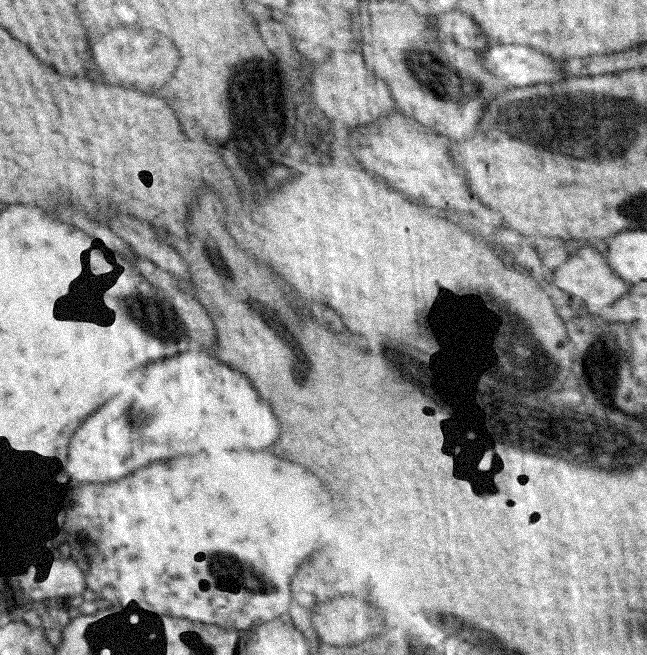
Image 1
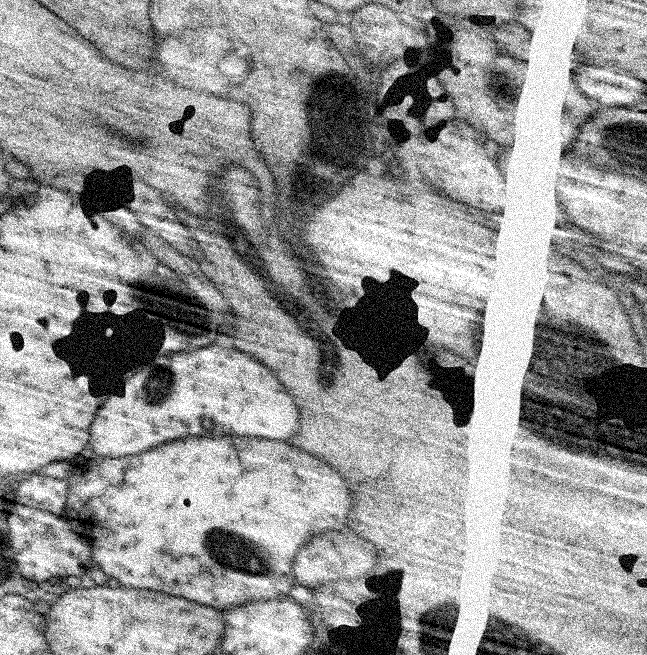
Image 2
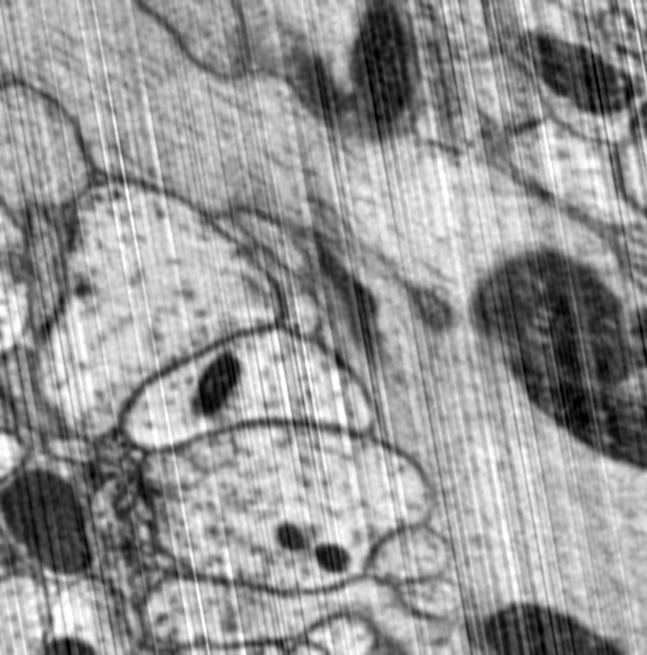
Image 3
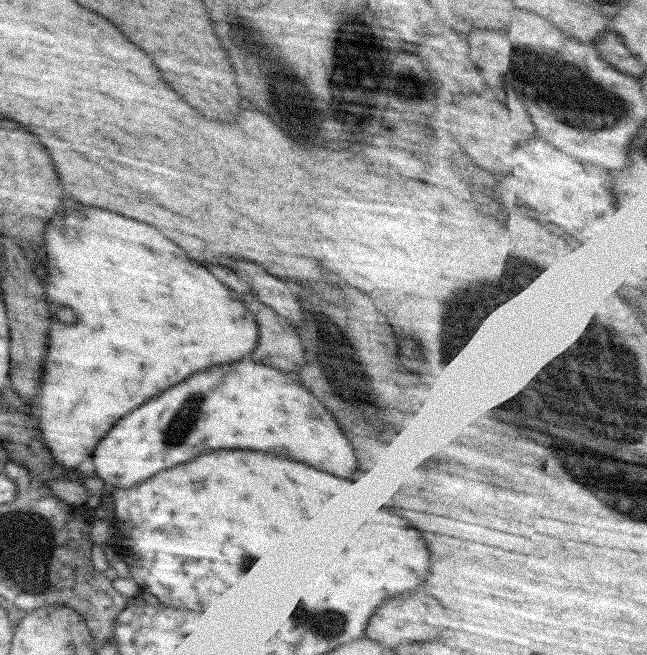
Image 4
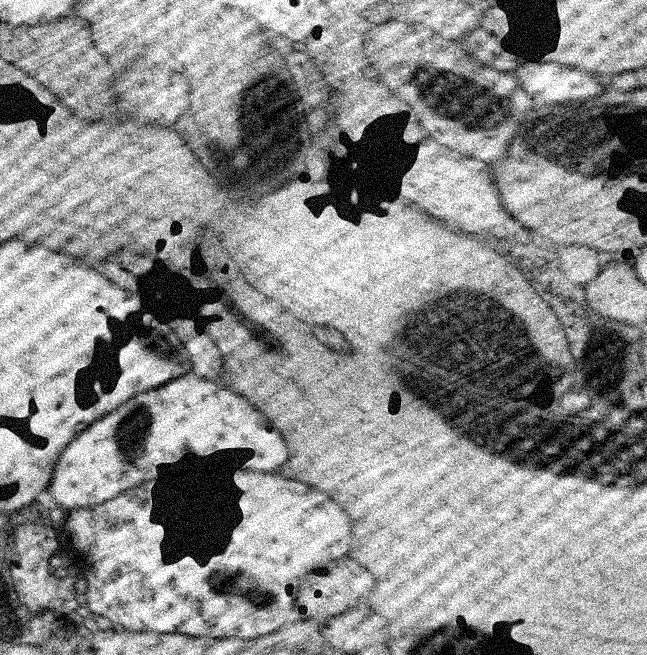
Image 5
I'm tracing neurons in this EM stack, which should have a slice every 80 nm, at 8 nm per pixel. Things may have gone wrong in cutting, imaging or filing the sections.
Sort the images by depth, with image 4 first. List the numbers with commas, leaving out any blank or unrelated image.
4, 3, 5, 1, 2

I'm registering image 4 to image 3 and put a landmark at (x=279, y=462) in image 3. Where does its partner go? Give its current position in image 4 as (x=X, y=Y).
(x=241, y=487)

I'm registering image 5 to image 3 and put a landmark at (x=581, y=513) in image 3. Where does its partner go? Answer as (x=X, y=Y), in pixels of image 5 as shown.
(x=508, y=534)

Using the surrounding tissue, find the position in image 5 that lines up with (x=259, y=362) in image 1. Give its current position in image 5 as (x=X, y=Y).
(x=259, y=383)

